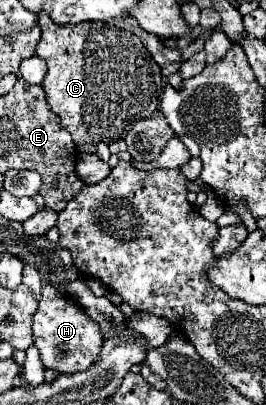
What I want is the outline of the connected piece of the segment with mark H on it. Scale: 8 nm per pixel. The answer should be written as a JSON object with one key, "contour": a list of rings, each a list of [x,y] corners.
{"contour":[[[42,284],[42,298],[34,314],[34,346],[40,350],[40,360],[46,368],[60,374],[74,374],[88,370],[100,356],[104,338],[98,326],[74,304],[58,302],[58,292],[50,284]]]}

